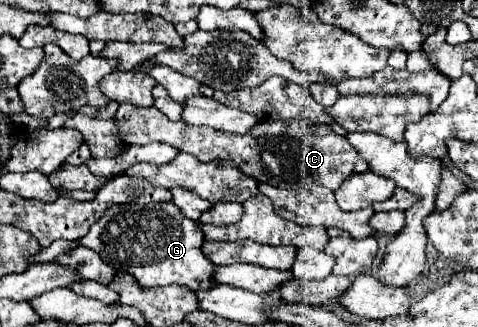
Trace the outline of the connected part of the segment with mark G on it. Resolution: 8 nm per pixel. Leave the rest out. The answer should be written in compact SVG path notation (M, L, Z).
M174 202L160 204L118 204L110 208L90 232L76 244L66 240L56 240L52 246L42 248L38 254L30 256L28 262L40 264L50 262L54 256L60 256L62 250L70 246L86 246L102 256L106 264L116 268L122 274L132 274L142 286L168 286L182 284L190 286L194 292L212 288L214 264L202 254L204 236L198 228L198 222L186 218Z

